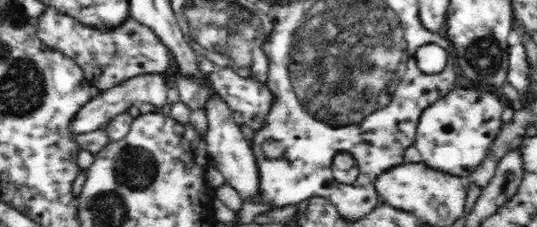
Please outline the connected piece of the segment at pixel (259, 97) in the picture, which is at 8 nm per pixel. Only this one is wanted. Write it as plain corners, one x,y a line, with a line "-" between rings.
218,66
210,72
213,88
224,97
232,109
235,118
238,119
237,125
243,124
251,126
254,131
264,125
264,115
268,113
269,101
271,100
268,86
263,81
258,81
251,77
241,77
232,67

